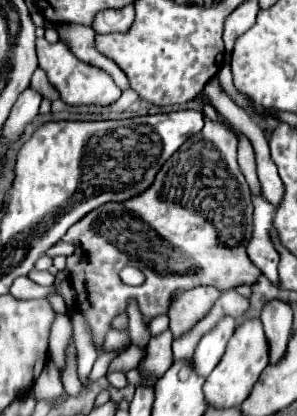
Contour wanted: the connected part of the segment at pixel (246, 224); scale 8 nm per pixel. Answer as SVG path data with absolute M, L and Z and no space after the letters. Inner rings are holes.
M204 116L204 130L192 138L186 140L186 144L180 146L180 150L162 166L158 172L154 184L150 190L142 192L138 198L132 198L122 204L104 204L90 214L86 214L82 220L78 220L70 230L64 234L62 240L72 242L74 246L84 248L84 260L78 260L78 252L72 254L66 262L66 268L72 272L70 280L76 288L76 308L84 314L94 344L100 348L104 342L106 332L110 330L110 322L126 310L126 300L136 298L140 312L144 320L152 320L154 316L166 314L170 304L172 290L190 290L196 286L214 286L220 292L232 290L236 286L252 286L258 282L262 272L250 262L250 256L246 254L248 240L252 238L254 224L254 206L252 206L252 194L248 188L248 182L244 180L244 174L238 166L238 142L234 130L230 130L220 120L210 120ZM206 212L222 212L224 230L218 230L218 224L206 216ZM124 266L140 268L146 276L146 282L142 286L126 286L122 284L118 272Z

